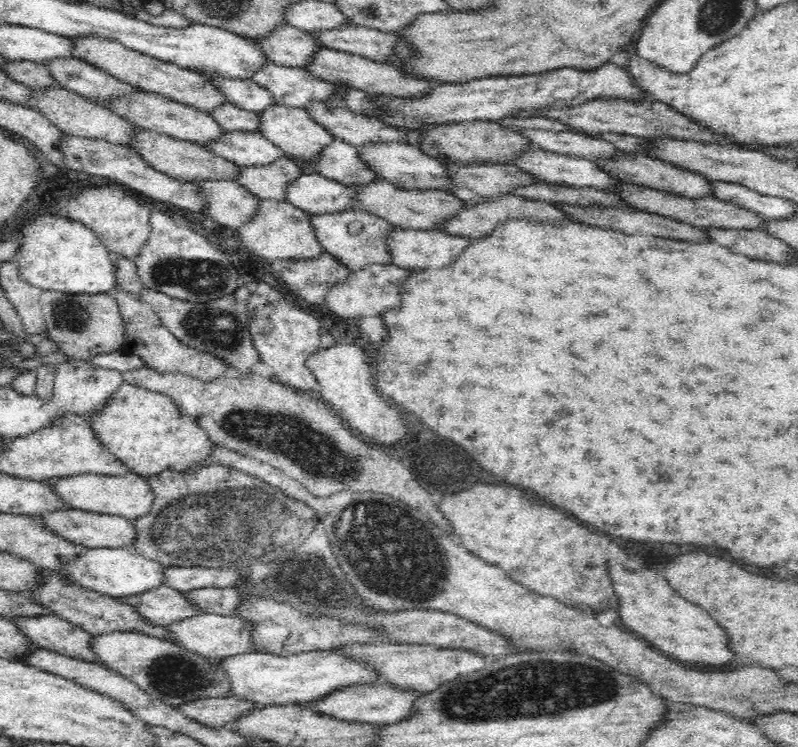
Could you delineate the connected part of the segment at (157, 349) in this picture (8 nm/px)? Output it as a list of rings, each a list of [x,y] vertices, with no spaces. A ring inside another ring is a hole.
[[[114,291],[114,297],[118,301],[124,319],[124,327],[126,327],[128,345],[125,348],[128,348],[130,353],[142,356],[146,361],[145,366],[158,370],[162,374],[180,372],[192,375],[204,382],[214,381],[232,370],[230,363],[226,363],[218,355],[212,354],[210,351],[198,350],[196,347],[180,341],[162,324],[160,317],[150,308],[150,305],[142,302],[139,293]]]

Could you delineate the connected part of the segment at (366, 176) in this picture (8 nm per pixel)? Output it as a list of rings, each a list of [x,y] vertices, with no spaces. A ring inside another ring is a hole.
[[[334,137],[313,161],[291,156],[302,169],[302,175],[316,175],[335,180],[342,186],[353,186],[378,180],[357,156],[357,147]]]

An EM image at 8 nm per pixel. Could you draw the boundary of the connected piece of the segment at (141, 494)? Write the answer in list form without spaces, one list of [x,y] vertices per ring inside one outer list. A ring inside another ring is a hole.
[[[132,471],[119,477],[84,474],[72,478],[54,478],[54,480],[48,480],[48,483],[52,485],[56,493],[60,493],[62,499],[66,499],[71,504],[73,509],[117,515],[134,522],[148,517],[148,514],[151,514],[155,508],[154,487],[150,485],[146,477]]]

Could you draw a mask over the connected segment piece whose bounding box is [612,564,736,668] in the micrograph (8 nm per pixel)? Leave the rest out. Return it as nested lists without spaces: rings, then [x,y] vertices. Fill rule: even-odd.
[[[616,564],[612,566],[612,580],[620,594],[620,608],[616,611],[620,621],[655,650],[681,663],[722,668],[736,662],[736,652],[728,644],[728,632],[706,610],[676,594],[664,576],[654,574],[654,570],[628,572],[622,564]]]

